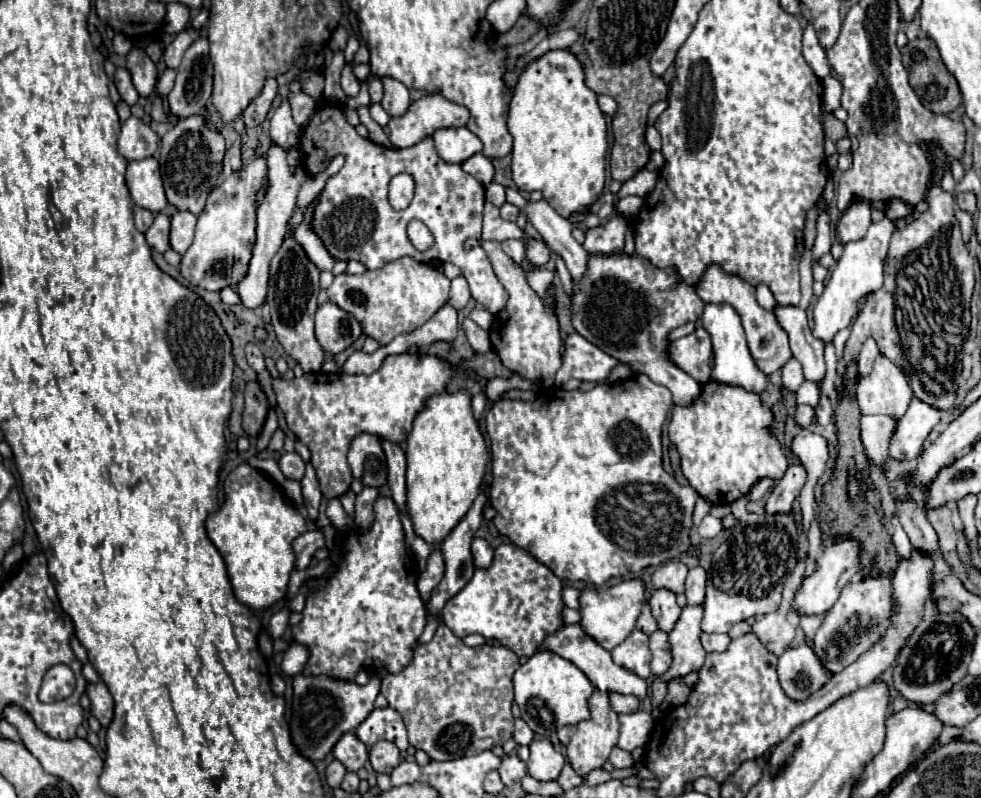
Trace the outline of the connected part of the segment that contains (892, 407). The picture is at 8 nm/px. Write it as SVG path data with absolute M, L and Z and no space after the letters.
M878 355L872 373L860 377L856 397L860 411L898 419L906 413L912 393L904 373L888 357Z

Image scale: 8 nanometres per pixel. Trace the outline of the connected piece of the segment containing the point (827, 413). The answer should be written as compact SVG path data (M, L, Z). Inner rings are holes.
M820 395L820 401L816 405L816 417L818 417L818 423L820 425L828 425L830 419L832 419L832 405L830 405L830 399L826 395Z

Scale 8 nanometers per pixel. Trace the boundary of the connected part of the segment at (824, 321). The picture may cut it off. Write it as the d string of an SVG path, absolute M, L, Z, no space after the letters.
M884 217L880 221L872 221L868 227L866 237L858 241L848 241L844 245L844 253L838 259L838 263L830 271L830 279L824 287L824 293L818 297L818 303L814 307L814 337L822 339L824 343L832 341L834 335L848 327L852 319L858 315L860 301L882 287L884 283L884 261L888 255L890 237L894 233L896 225L892 219Z

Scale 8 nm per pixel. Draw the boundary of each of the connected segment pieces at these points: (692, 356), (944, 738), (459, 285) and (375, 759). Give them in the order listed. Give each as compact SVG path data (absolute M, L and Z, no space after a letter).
M696 327L694 333L672 341L668 345L670 361L694 377L698 383L706 383L710 379L710 359L712 359L712 343L706 329Z
M944 727L944 729L940 731L936 743L938 743L938 745L946 745L946 743L954 741L954 739L958 737L958 733L962 733L962 729L958 729L958 727Z
M464 277L452 279L448 305L450 305L450 307L454 307L456 311L458 311L458 309L462 309L462 307L466 307L466 279L464 279Z
M378 741L370 747L370 763L376 773L392 773L400 763L400 751L392 741Z

